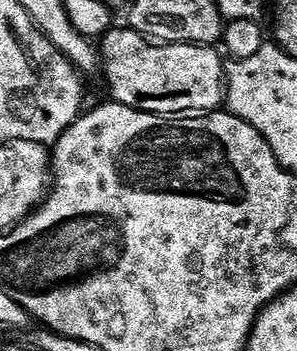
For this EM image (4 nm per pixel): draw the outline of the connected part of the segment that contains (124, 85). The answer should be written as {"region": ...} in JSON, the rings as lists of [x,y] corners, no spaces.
{"region":[[[117,25],[111,26],[109,30],[101,36],[100,39],[100,53],[104,62],[104,71],[106,67],[106,77],[110,81],[110,87],[114,90],[113,98],[118,101],[132,101],[132,87],[160,87],[158,83],[162,81],[170,81],[170,89],[188,89],[192,85],[184,85],[182,81],[182,69],[186,69],[192,63],[196,63],[198,67],[200,65],[208,65],[210,69],[214,69],[214,61],[212,57],[217,57],[220,53],[206,53],[206,47],[202,51],[200,49],[192,49],[191,41],[181,41],[182,43],[168,43],[166,45],[156,45],[154,43],[148,43],[138,31],[133,31],[130,27],[117,27]]]}

